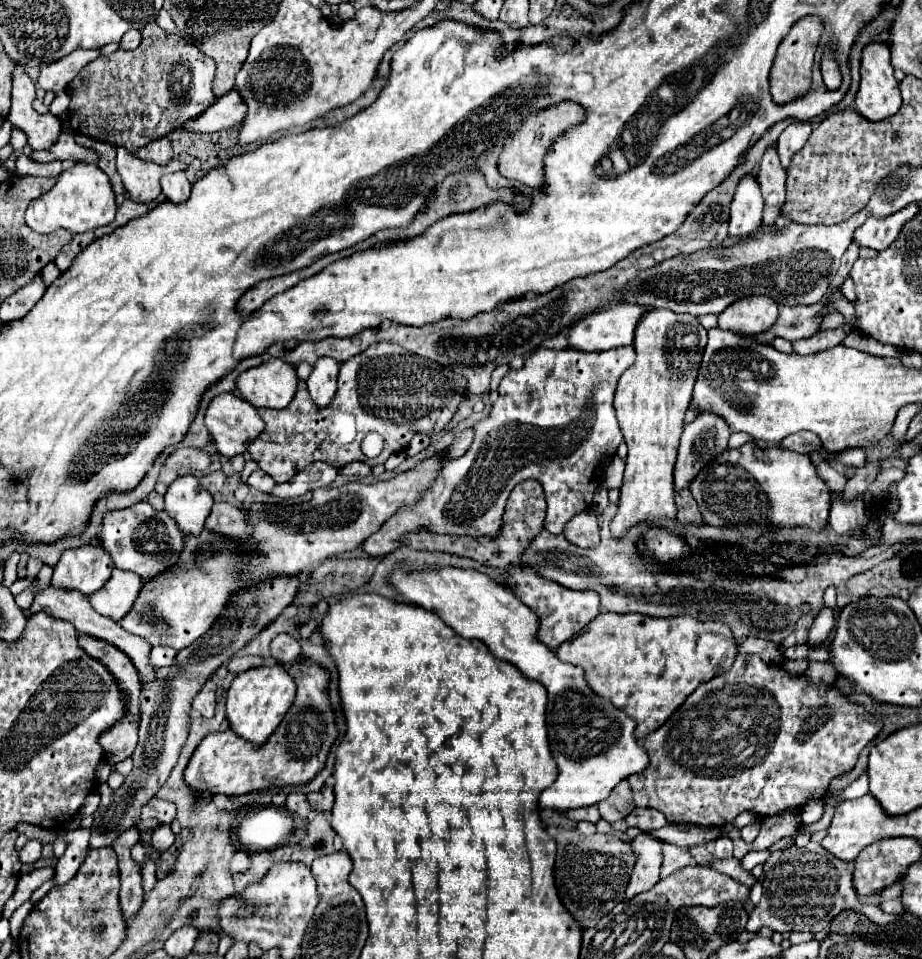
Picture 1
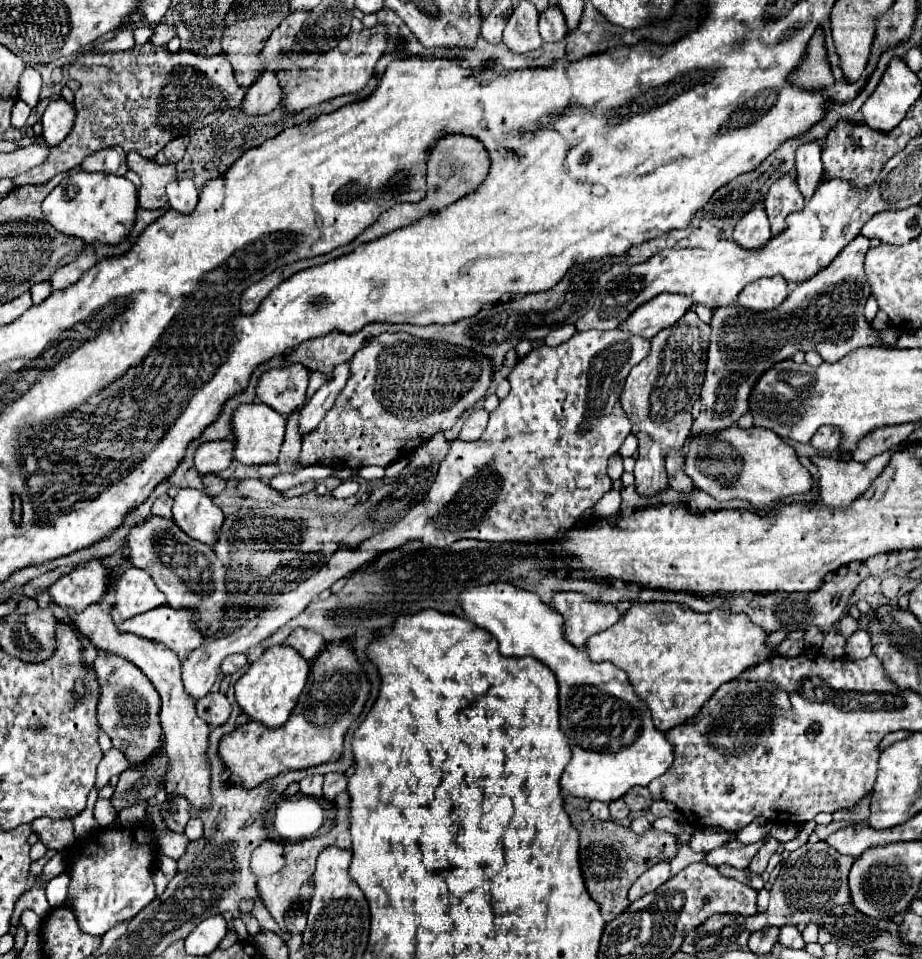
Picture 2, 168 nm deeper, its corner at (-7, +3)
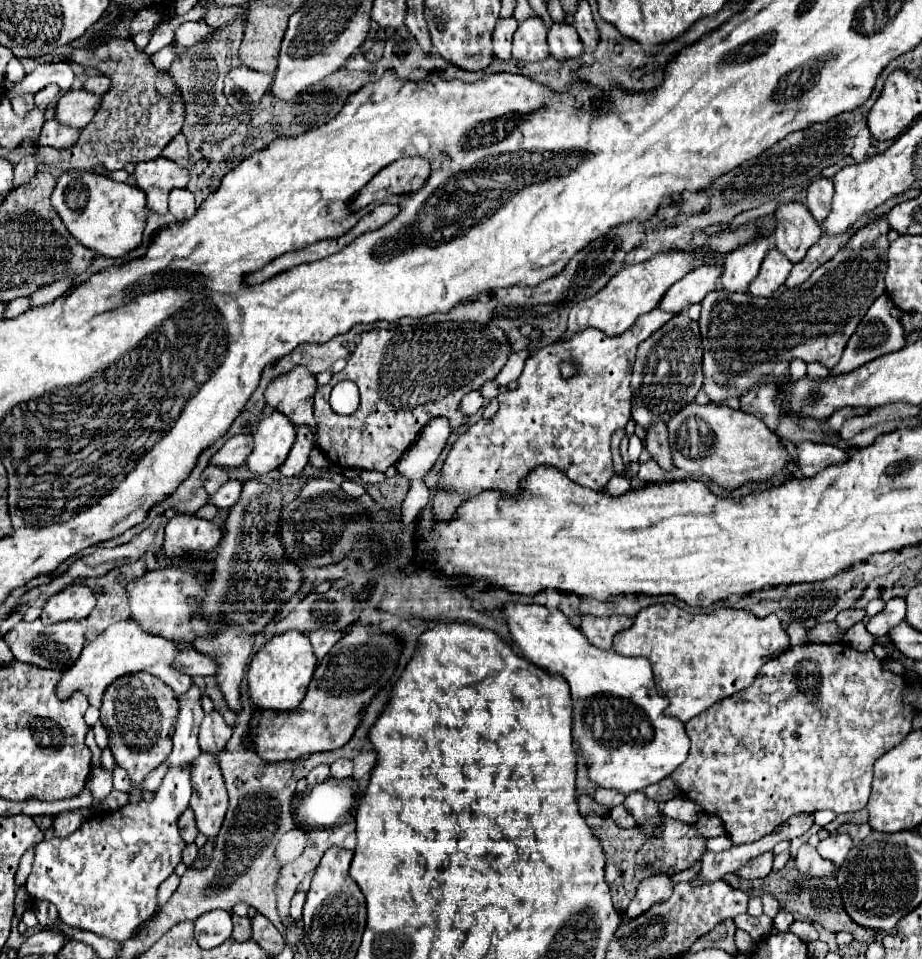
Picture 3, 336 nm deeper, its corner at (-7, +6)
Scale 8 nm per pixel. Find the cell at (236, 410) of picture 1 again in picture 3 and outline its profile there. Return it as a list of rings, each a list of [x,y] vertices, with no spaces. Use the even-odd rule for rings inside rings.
[[[279,411],[261,415],[257,429],[251,433],[253,451],[245,465],[251,473],[263,475],[277,469],[285,459],[295,441],[295,425]]]

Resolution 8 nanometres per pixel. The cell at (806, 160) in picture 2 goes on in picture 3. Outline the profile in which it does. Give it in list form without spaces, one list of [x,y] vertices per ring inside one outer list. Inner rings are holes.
[[[817,177],[809,187],[807,187],[807,209],[811,215],[819,221],[823,215],[827,215],[827,207],[831,203],[833,187],[829,177]]]

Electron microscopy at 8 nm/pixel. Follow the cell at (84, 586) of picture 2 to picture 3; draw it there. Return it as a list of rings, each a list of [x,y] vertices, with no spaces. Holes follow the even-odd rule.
[[[69,585],[57,595],[49,597],[43,607],[41,619],[45,625],[65,621],[65,619],[83,619],[95,607],[95,595],[87,585]]]

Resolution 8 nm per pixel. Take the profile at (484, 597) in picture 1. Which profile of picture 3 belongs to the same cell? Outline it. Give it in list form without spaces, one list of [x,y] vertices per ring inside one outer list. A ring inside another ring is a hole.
[[[505,603],[501,607],[505,623],[509,627],[513,647],[531,663],[551,671],[561,673],[571,687],[571,707],[573,707],[573,743],[577,753],[587,763],[589,779],[597,787],[615,789],[621,793],[643,791],[645,787],[671,775],[689,753],[689,737],[685,725],[679,719],[667,717],[663,711],[669,699],[659,695],[653,683],[651,665],[645,657],[623,657],[615,651],[603,651],[591,645],[583,633],[571,625],[571,621],[559,609],[547,609],[545,605],[521,605]]]

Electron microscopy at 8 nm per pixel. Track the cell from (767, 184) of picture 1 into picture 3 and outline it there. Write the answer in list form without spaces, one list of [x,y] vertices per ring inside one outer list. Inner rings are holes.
[[[787,201],[779,203],[775,213],[775,249],[779,249],[783,255],[787,255],[793,263],[801,261],[807,249],[819,241],[819,227],[815,227],[813,215],[807,211],[807,207],[799,201]],[[807,231],[815,231],[815,235],[805,235]]]

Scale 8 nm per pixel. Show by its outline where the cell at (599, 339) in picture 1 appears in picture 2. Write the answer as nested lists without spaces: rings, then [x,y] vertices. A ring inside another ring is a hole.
[[[661,294],[655,300],[639,306],[639,310],[635,310],[631,318],[619,326],[619,330],[629,330],[633,334],[653,338],[659,330],[677,322],[693,306],[695,302],[683,294]]]

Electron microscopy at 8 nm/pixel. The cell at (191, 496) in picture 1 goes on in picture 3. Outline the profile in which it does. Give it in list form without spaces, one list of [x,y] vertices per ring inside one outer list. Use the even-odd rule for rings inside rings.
[[[175,513],[165,527],[165,555],[185,555],[211,551],[223,539],[223,531],[213,521],[193,513]]]

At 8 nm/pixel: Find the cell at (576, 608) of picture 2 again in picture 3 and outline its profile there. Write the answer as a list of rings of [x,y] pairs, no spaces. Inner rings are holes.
[[[581,615],[581,633],[599,649],[611,649],[611,639],[617,631],[631,627],[631,617],[611,615],[611,617],[593,617]]]

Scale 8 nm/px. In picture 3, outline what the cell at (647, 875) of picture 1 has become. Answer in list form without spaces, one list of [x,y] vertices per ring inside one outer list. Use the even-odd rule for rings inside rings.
[[[665,873],[643,879],[641,885],[637,887],[635,899],[627,907],[627,917],[641,915],[643,911],[647,911],[647,907],[651,907],[651,903],[659,903],[667,899],[667,895],[671,895],[671,887],[673,887],[671,877],[667,877]]]

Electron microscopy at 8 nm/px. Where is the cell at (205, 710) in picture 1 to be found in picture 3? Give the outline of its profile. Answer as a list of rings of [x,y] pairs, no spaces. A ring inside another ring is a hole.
[[[217,709],[207,713],[199,729],[199,747],[209,753],[219,753],[229,737],[231,737],[231,727],[225,723],[223,715]]]

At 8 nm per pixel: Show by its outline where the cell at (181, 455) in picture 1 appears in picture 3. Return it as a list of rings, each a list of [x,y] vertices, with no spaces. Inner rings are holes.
[[[233,435],[225,441],[225,445],[211,457],[211,465],[229,469],[239,467],[245,463],[247,455],[251,453],[251,435]]]

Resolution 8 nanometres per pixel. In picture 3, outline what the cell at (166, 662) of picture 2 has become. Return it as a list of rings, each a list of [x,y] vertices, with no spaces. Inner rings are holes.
[[[203,751],[191,763],[191,783],[191,809],[195,813],[197,829],[205,837],[215,839],[227,811],[227,789],[215,755]]]

